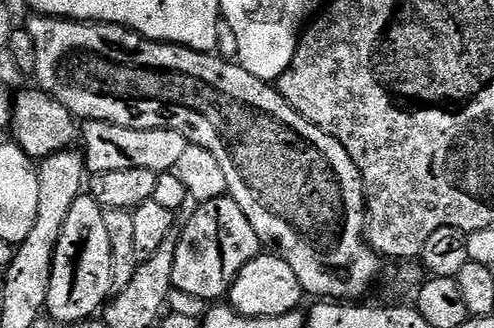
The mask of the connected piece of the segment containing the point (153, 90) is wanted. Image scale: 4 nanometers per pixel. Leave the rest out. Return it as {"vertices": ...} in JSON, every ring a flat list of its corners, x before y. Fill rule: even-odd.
{"vertices":[[31,16,25,22,25,29,29,36,33,36,33,45,37,48,37,68,33,78,37,80,38,89,44,90,49,96,53,96,69,112,75,115,76,119,89,122,108,122,117,124,121,128,141,128,142,130,179,130,185,136,185,140,192,146,205,148,205,152,213,152,217,164,221,164,221,172,225,172,225,184,227,194,249,216,249,224,253,224,253,232,257,232,260,243,268,251,274,252,278,258,285,260,289,268,293,268,293,273,297,280,301,280,301,288,304,295,314,297,319,300,359,300,363,293,375,282,375,277,379,274,380,255,376,254,365,241,365,231,367,229,367,197,363,194,363,181,359,175,357,164,345,152,345,148,333,136,321,132,305,116,301,116,291,107,279,93,278,89,270,82,262,82,253,72,245,72,245,68,240,66,238,61,228,60,216,56,211,52,201,50,188,50,185,46,177,46,166,42,152,42,149,38,144,38,142,34,137,34,133,30,128,30,125,26,112,26,101,22,80,22,69,18,53,18,50,16]]}

